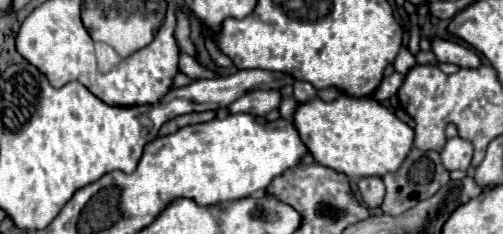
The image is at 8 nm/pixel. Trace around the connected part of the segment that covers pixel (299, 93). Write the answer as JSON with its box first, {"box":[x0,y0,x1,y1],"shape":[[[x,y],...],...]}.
{"box":[294,81,316,103],"shape":[[[296,81],[294,85],[294,99],[298,101],[298,103],[308,103],[310,99],[314,99],[316,97],[316,89],[310,85],[310,83],[304,83],[304,81]]]}

